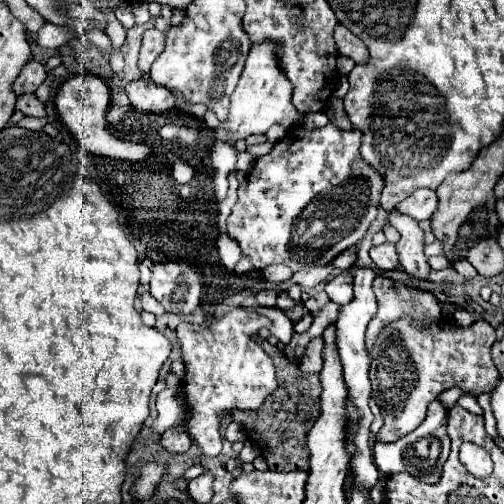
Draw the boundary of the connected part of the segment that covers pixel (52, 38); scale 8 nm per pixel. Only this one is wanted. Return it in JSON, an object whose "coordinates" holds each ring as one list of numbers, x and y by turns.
{"coordinates":[[43,24,35,34,33,42,41,48,59,48,59,44,71,42,75,38,73,32,67,32,63,28,53,28,51,24]]}

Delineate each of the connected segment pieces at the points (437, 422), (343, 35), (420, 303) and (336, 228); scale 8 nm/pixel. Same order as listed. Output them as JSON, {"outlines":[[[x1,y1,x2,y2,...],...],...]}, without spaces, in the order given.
{"outlines":[[[435,398,435,402,429,404,429,412,427,418,423,420,423,424,419,428,415,428,411,434,403,436,397,442,391,444,381,444,377,442,373,448,373,462,375,466,383,472,383,474,397,474,397,472,409,472,409,474,421,474,423,472,423,482,427,484,435,484,441,476,443,464,449,456,449,448,451,448,451,440,447,436,447,406]],[[337,24,337,28,335,28,335,42,339,46,339,52,343,56,355,60,355,64,363,64,363,60,367,62,367,48,343,24]],[[377,276,373,282,373,290,379,302,379,312,369,322,369,328,367,328,367,336,365,336,367,352,373,348,375,338,389,322,408,314,413,316,426,314,432,319,442,314,441,304,433,298,433,294,405,288,399,282,393,282,389,278]],[[333,124,319,130,305,130,299,126,289,130,267,156,255,160,245,186,237,190,239,200,227,218,229,236,237,240,241,254,251,258,255,270,263,270,269,264,285,264,293,272,311,266,327,266,345,248,365,236,369,224,377,216,383,180,363,162,359,154,361,138,363,134,359,130,343,132]]]}

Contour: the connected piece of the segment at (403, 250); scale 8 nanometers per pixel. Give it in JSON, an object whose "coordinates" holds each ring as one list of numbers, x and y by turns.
{"coordinates":[[391,212,388,220,401,234,401,240,395,244,399,254,399,268,415,280,427,280,431,268,423,254,423,230,415,220,397,212]]}

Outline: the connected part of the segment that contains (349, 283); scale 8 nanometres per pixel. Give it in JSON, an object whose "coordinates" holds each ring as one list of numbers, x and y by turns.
{"coordinates":[[339,274,333,280,329,280,325,284,325,292,329,294,329,298,337,304,349,304,351,296,353,296,353,280,351,274]]}

